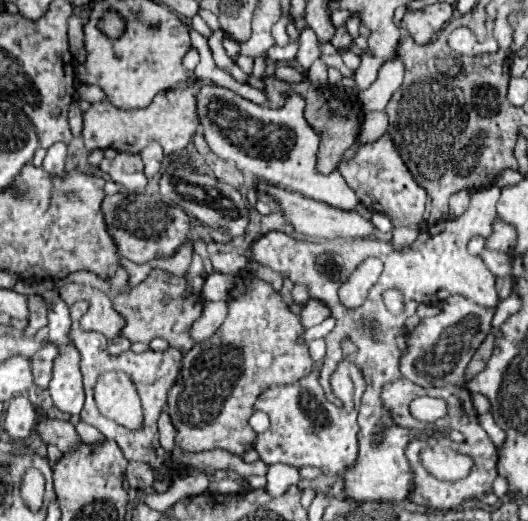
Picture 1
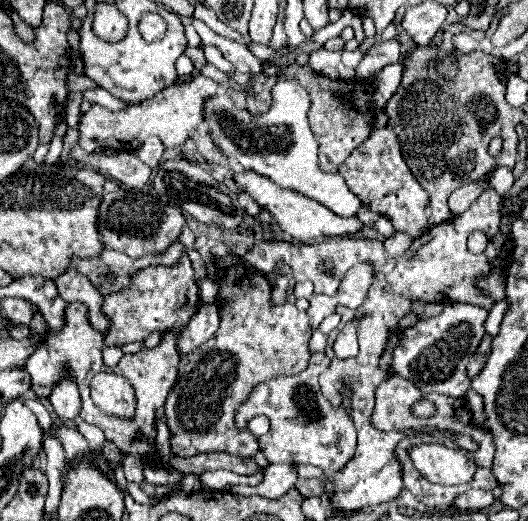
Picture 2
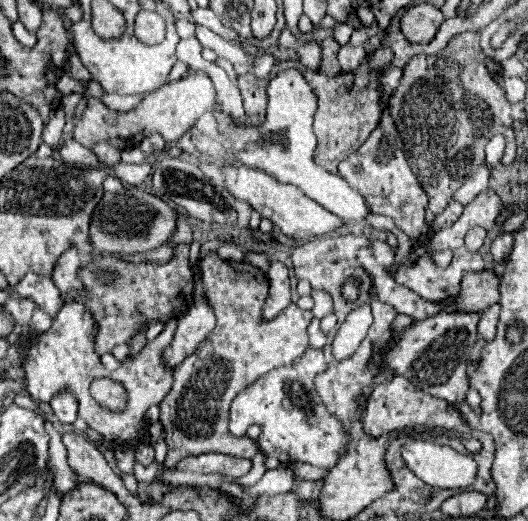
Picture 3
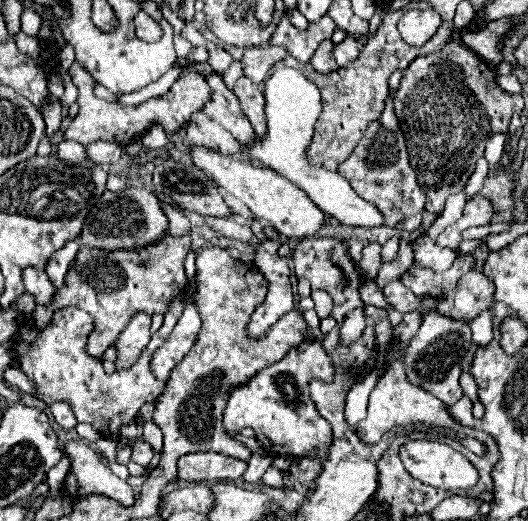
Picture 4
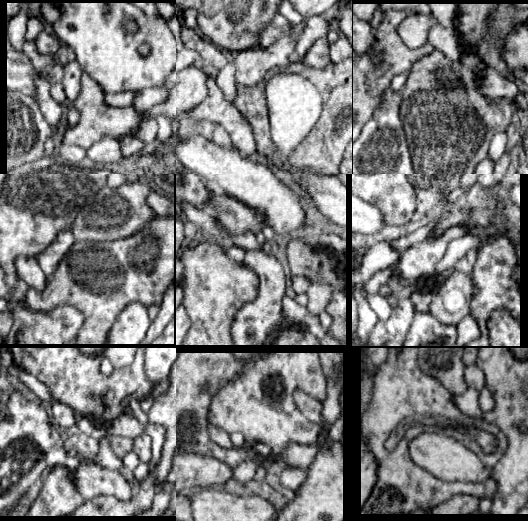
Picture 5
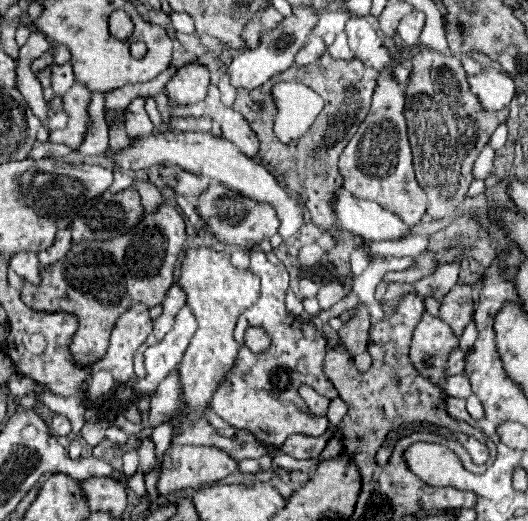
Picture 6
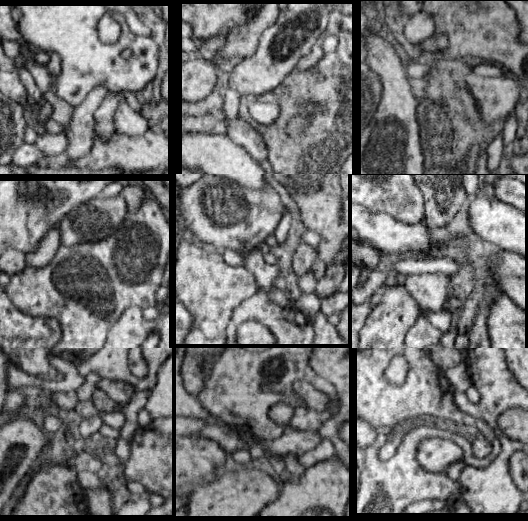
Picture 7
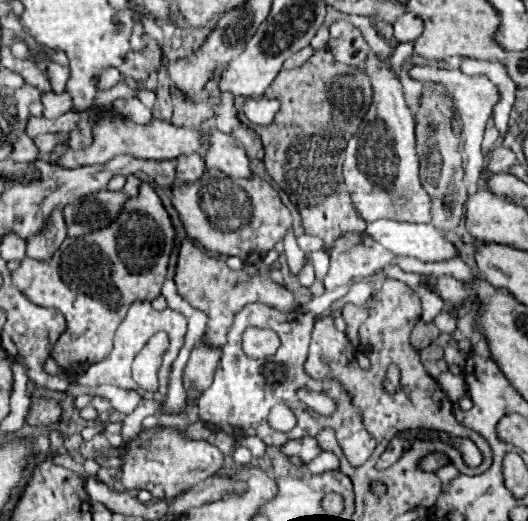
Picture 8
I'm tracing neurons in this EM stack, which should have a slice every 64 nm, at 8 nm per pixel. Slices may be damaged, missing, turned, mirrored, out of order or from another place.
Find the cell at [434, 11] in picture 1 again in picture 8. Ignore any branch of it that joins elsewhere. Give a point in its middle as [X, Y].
[407, 28]

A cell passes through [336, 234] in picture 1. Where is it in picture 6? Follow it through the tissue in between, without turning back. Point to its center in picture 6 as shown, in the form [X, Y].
[202, 154]

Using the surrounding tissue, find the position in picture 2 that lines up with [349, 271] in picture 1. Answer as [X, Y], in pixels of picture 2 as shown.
[349, 271]

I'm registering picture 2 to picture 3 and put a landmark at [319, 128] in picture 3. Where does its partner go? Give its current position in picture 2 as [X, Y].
[319, 128]

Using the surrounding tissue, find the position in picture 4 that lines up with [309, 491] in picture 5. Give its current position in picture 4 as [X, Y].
[318, 486]

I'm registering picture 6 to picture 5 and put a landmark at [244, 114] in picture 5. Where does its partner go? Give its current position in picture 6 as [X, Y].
[245, 114]

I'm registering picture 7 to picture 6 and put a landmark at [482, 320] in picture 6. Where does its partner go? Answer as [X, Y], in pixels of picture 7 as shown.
[478, 321]

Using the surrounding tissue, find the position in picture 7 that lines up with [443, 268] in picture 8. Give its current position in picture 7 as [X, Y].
[439, 269]

